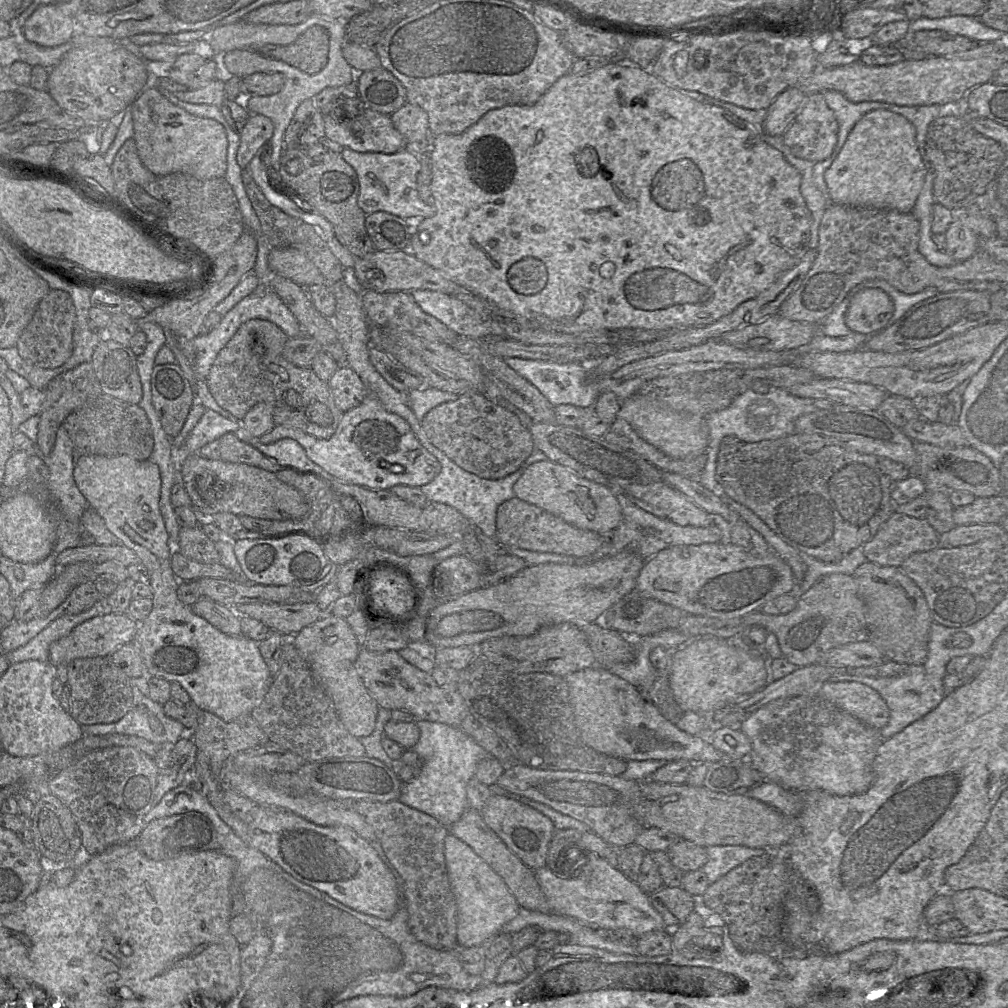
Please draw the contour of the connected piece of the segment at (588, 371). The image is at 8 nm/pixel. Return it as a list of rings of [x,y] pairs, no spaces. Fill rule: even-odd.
[[[519,357],[504,358],[508,366],[535,386],[554,406],[570,404],[590,409],[598,400],[599,395],[606,389],[606,381],[604,379],[594,378],[594,366],[601,360],[602,358],[594,358],[583,362],[562,364],[548,360],[533,360]]]

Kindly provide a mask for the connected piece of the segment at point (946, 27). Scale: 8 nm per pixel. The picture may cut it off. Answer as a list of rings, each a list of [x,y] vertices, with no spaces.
[[[955,15],[943,18],[920,18],[910,21],[910,31],[942,30],[950,34],[966,36],[979,43],[993,43],[1005,32],[993,29],[983,24],[978,17]]]

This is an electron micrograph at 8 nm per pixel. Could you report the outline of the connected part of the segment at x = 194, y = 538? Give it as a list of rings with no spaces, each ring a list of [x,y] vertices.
[[[180,528],[180,552],[183,556],[204,564],[220,564],[220,554],[215,542],[200,528]]]

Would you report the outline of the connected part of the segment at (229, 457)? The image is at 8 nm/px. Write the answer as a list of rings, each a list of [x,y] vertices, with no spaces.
[[[233,432],[222,435],[218,440],[223,461],[248,464],[274,473],[288,468],[282,467],[273,458],[268,458],[253,445],[242,441]]]

